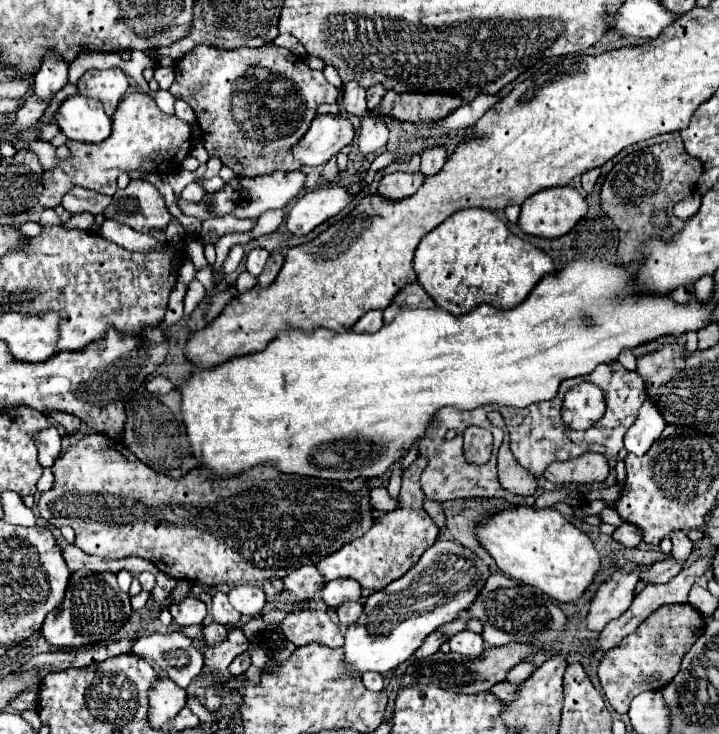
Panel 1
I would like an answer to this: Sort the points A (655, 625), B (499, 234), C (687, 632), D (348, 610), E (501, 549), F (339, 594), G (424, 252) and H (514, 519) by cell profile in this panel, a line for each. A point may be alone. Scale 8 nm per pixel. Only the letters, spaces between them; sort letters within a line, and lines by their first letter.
A C
B G
D
E H
F

